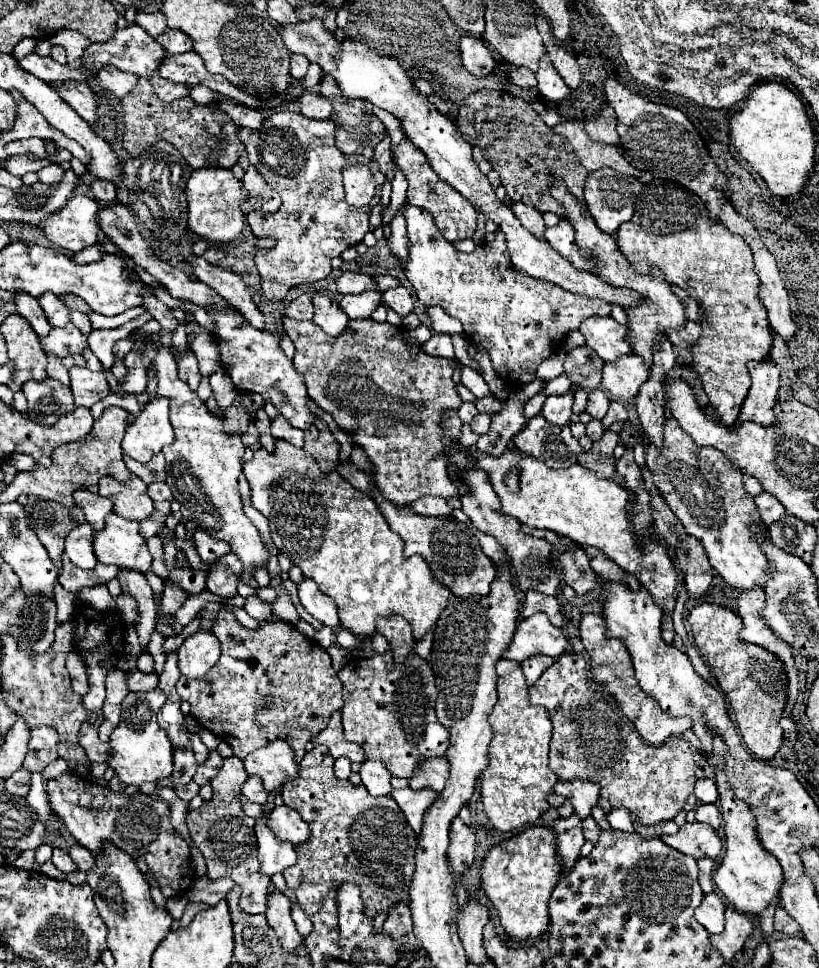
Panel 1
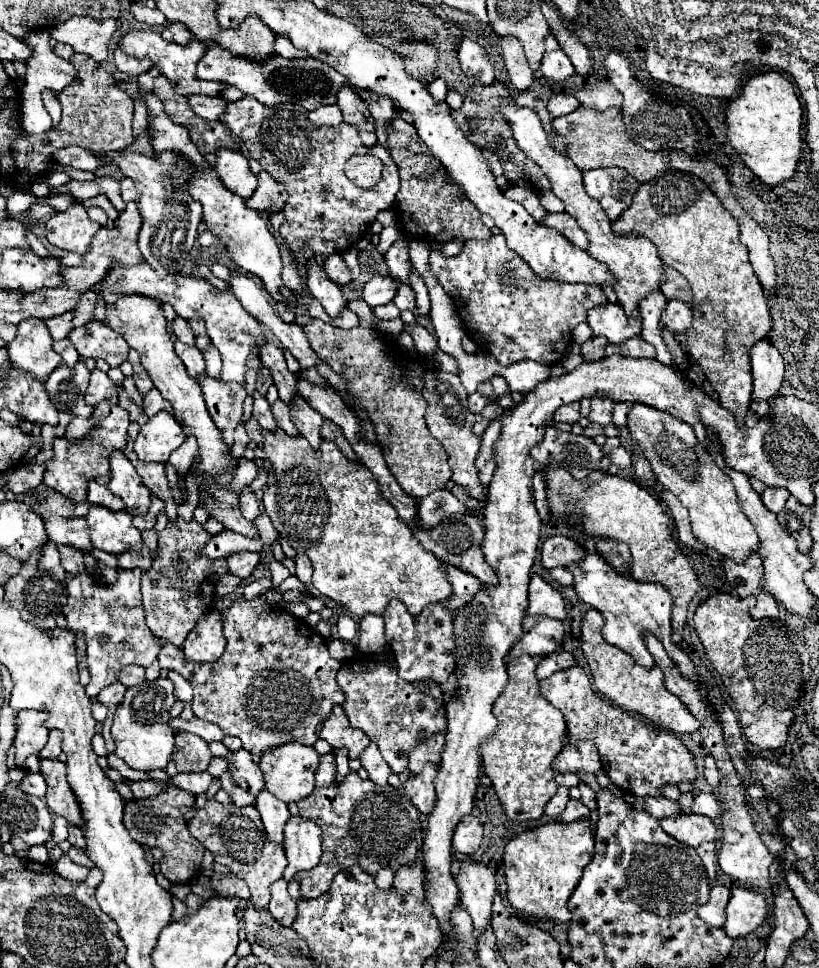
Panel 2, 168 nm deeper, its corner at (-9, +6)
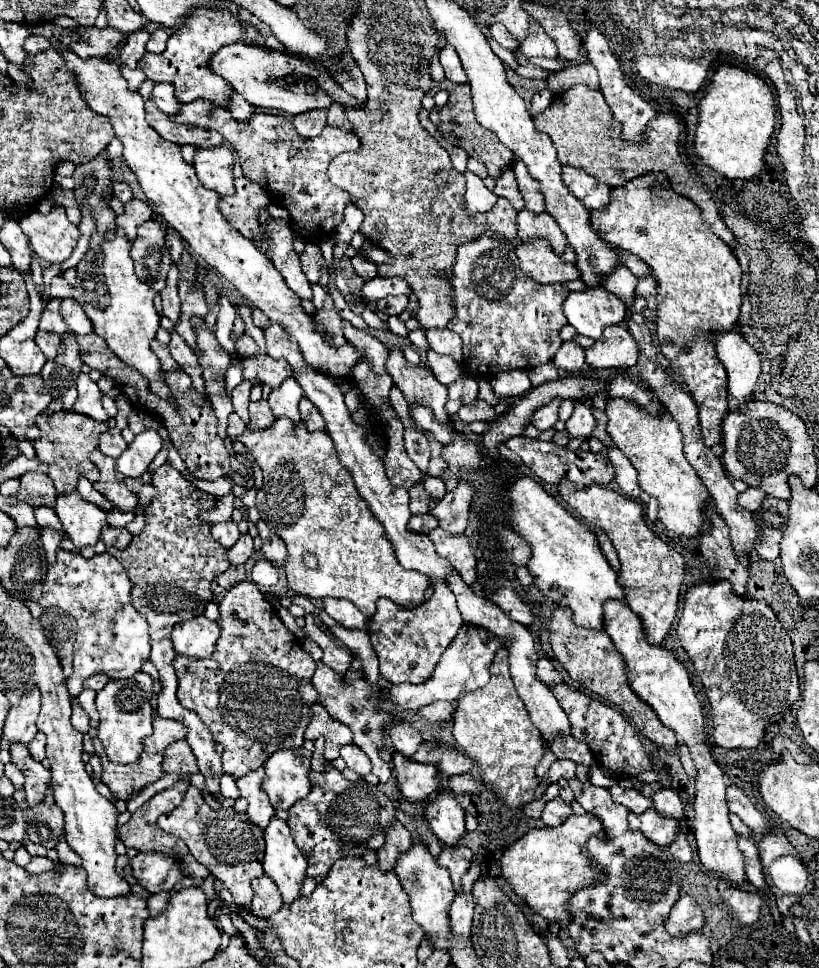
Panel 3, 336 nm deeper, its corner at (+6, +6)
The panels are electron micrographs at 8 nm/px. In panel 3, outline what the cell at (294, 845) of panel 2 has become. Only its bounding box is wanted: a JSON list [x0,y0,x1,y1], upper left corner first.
[262,818,306,904]

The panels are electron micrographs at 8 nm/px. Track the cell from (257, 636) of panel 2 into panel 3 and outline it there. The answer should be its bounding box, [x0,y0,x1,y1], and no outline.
[174,582,318,778]

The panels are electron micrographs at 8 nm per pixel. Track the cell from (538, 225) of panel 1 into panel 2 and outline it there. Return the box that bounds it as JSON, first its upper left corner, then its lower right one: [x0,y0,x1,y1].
[503,186,547,222]

